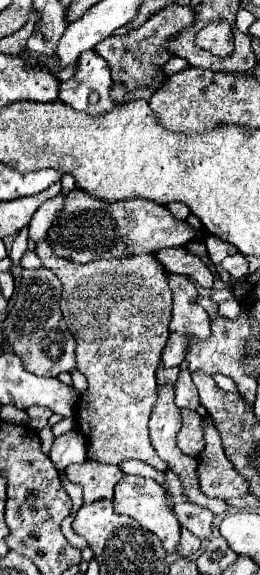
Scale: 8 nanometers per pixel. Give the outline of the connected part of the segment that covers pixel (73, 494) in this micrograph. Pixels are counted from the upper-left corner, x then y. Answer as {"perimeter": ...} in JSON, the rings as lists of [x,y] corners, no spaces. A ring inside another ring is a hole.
{"perimeter":[[[64,472],[62,474],[63,478],[61,483],[63,484],[66,492],[69,494],[73,504],[71,513],[75,513],[83,505],[82,487],[79,484],[70,482]]]}

